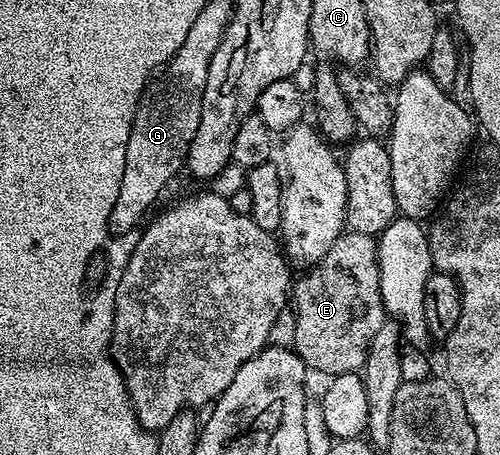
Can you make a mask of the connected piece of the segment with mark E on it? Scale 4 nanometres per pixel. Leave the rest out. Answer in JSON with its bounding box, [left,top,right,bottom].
[291,231,387,373]

